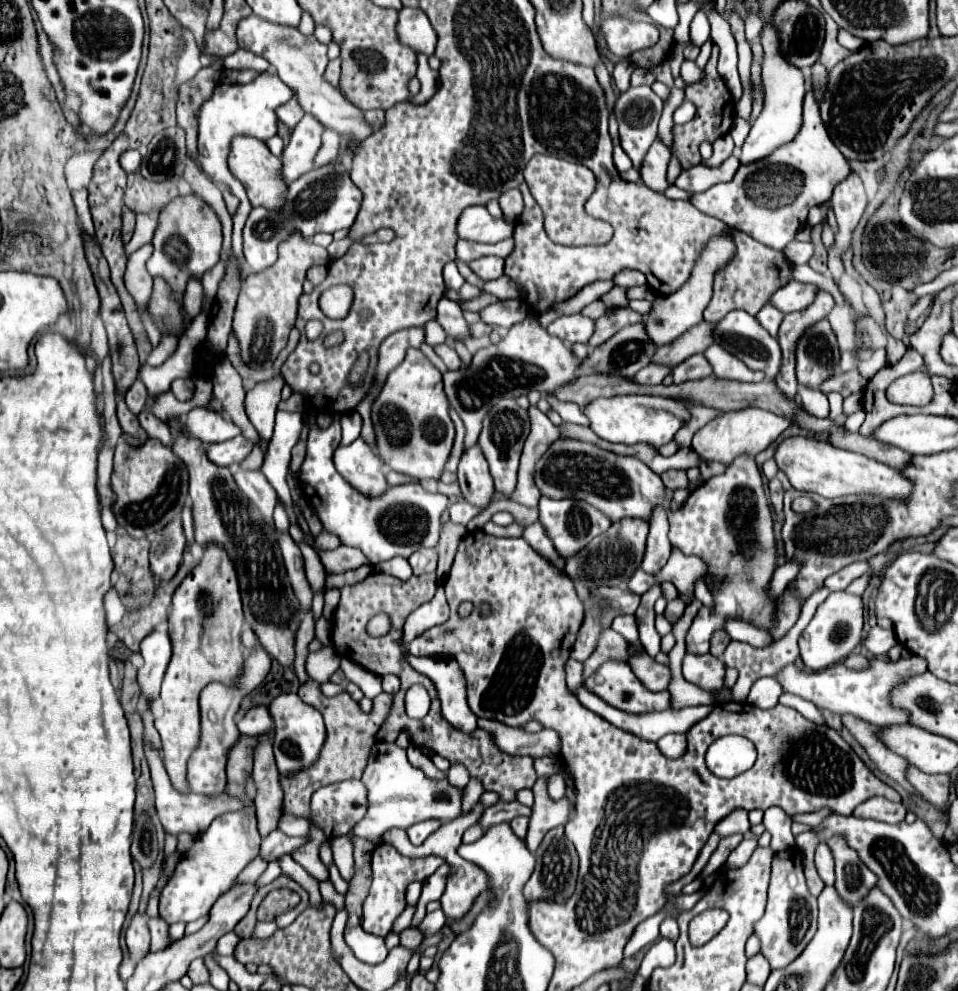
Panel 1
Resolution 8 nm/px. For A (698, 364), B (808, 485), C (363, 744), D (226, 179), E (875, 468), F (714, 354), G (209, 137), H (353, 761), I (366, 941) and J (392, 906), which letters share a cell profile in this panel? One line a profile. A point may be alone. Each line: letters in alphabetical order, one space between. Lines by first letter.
A
B E
C H
D G
F
I
J

